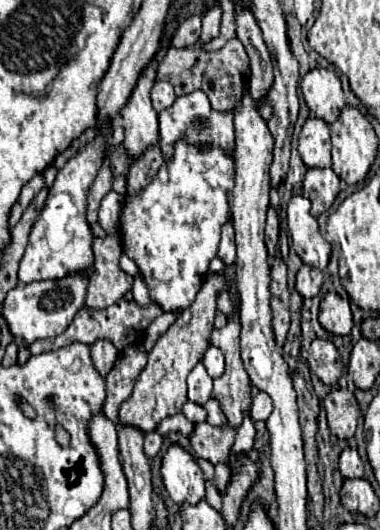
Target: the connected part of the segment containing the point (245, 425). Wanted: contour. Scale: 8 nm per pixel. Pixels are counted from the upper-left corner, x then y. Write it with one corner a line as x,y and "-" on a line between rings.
244,415
244,421
238,427
238,435
236,435
236,443
232,447
232,453
246,453
254,447
254,437
256,437
256,429
254,423
250,419
250,415

